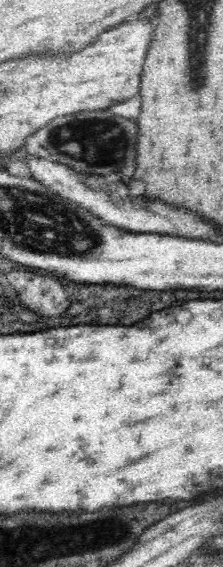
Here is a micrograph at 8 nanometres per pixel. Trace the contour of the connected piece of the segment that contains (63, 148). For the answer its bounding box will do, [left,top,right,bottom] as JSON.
[32,109,139,180]

